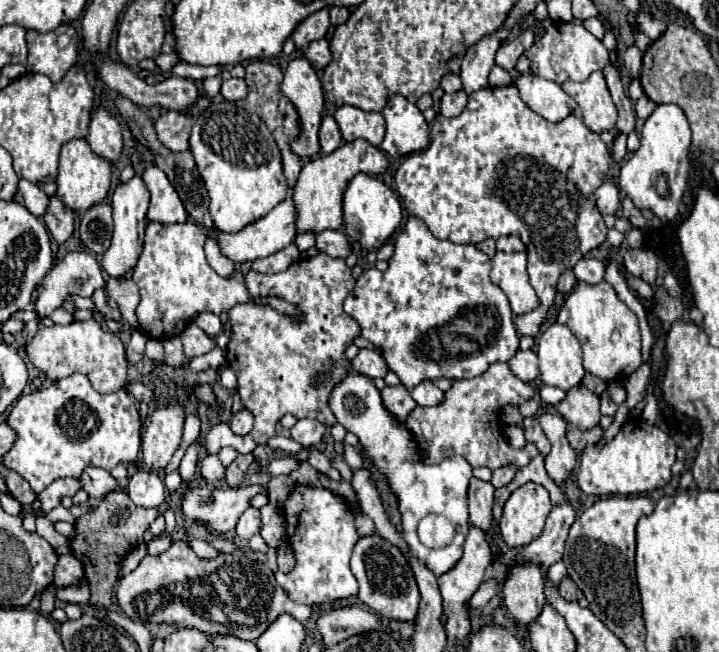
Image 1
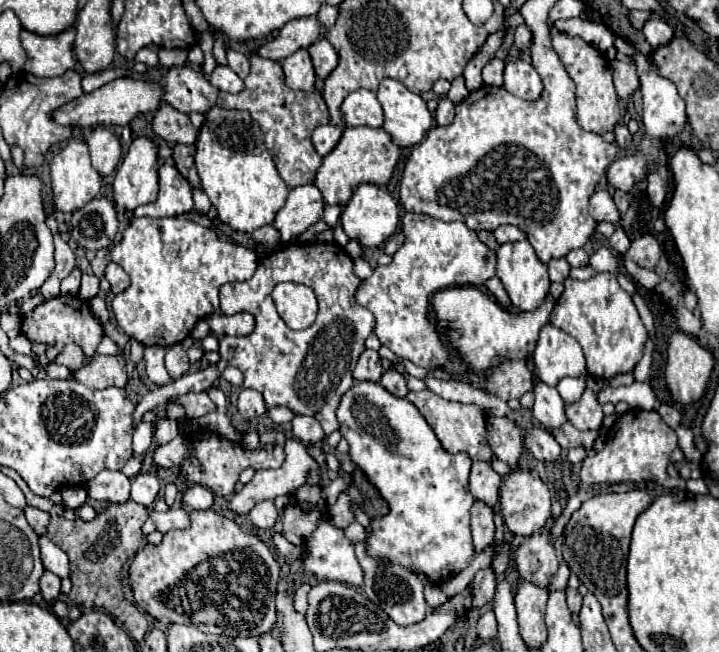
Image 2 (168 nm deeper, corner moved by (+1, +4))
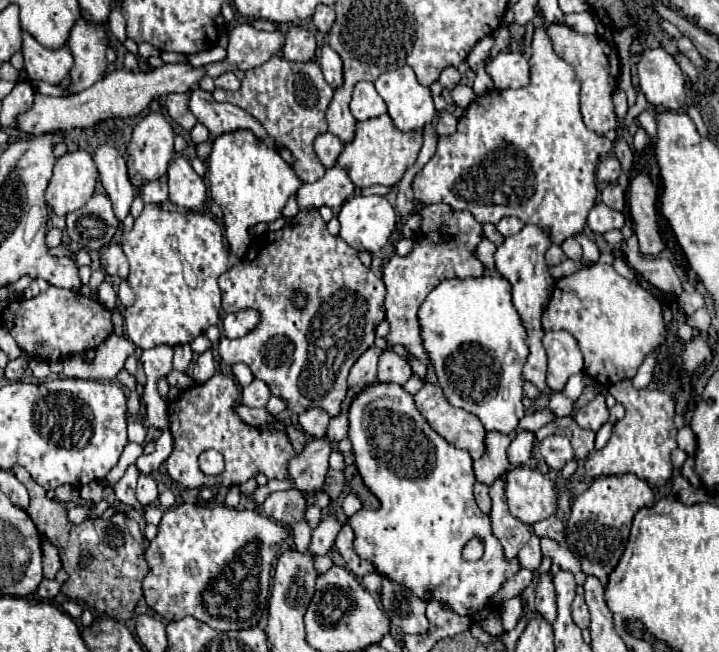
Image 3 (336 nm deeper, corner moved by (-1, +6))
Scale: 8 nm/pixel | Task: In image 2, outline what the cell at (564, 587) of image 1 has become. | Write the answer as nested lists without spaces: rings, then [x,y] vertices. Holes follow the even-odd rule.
[[[566,588],[566,596],[568,596],[568,608],[574,614],[578,614],[580,608],[582,608],[582,596],[580,596],[580,592],[574,590],[574,588]]]

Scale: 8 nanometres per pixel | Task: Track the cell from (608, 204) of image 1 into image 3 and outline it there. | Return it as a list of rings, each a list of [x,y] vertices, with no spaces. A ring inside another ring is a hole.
[[[596,202],[588,214],[588,226],[592,232],[604,234],[608,230],[620,230],[624,226],[624,214],[608,208],[604,202]]]

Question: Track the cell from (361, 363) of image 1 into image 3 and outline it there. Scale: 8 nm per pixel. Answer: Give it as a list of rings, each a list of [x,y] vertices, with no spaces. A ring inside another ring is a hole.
[[[368,348],[352,366],[350,376],[348,376],[348,384],[350,388],[362,388],[368,384],[378,382],[376,376],[376,364],[378,364],[378,354],[374,348]]]

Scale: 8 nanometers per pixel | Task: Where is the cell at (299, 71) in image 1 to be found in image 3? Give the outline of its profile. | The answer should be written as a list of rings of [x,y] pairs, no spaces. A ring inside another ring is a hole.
[[[290,28],[286,32],[286,44],[284,44],[282,52],[284,52],[284,58],[290,62],[314,60],[314,52],[316,52],[314,34],[304,28]]]

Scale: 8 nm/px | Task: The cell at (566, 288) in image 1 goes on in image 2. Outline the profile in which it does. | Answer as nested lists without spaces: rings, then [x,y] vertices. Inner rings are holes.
[[[554,258],[548,262],[548,274],[552,282],[564,282],[568,278],[570,264],[564,258]]]

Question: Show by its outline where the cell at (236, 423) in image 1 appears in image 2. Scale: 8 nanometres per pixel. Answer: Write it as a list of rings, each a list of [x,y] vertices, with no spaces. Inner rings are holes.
[[[244,388],[238,396],[238,410],[246,420],[254,420],[266,412],[266,402],[258,390]]]

